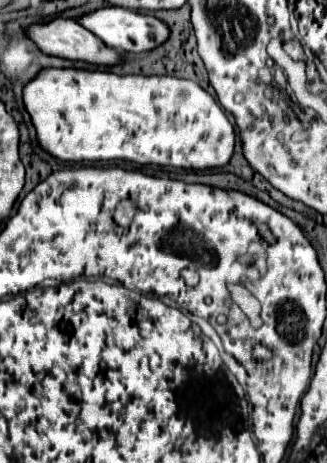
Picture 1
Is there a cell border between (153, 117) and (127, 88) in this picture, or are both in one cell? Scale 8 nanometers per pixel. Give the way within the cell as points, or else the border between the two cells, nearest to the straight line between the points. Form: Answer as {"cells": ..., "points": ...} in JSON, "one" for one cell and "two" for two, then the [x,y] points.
{"cells":"one","points":[[142,102]]}

